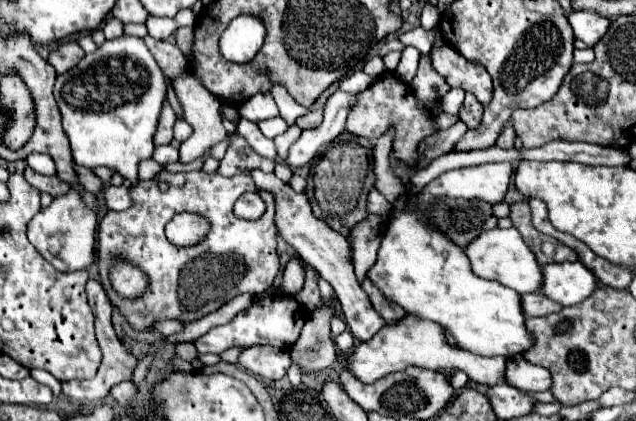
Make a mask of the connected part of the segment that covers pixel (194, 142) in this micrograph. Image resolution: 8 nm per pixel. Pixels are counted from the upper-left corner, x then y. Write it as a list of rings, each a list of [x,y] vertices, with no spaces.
[[[182,72],[176,80],[172,80],[172,86],[174,86],[174,92],[176,92],[178,102],[182,104],[186,122],[194,128],[192,136],[186,142],[182,142],[182,146],[180,146],[180,162],[182,164],[188,164],[188,162],[192,162],[196,158],[202,158],[212,146],[216,146],[222,140],[226,140],[226,134],[228,132],[224,130],[222,118],[218,114],[218,108],[220,108],[218,98],[214,98],[194,76],[190,76],[188,72]]]

